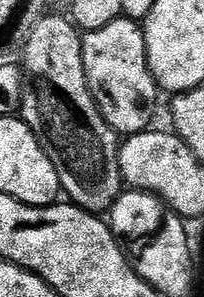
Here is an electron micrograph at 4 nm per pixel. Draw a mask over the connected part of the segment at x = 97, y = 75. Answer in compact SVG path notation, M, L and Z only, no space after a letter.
M118 18L94 32L81 36L83 66L93 101L103 118L118 134L146 131L157 108L159 89L147 62L145 34L136 20Z

